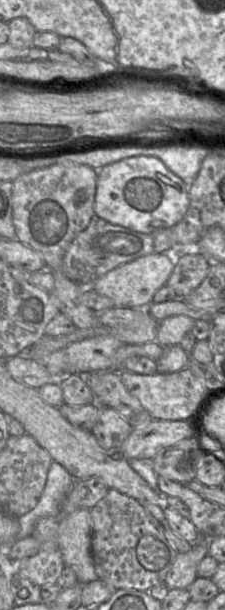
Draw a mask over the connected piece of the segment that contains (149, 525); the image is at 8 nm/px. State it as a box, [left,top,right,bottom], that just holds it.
[90,489,179,591]

